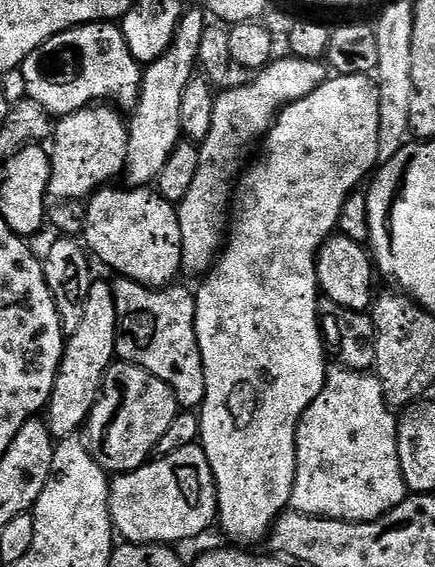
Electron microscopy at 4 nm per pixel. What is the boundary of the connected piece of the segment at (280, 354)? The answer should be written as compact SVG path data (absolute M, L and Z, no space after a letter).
M340 74L327 77L308 96L296 100L290 106L282 109L273 126L265 135L266 155L247 169L237 179L236 193L232 198L232 221L228 226L228 237L224 242L224 249L214 264L214 269L201 279L202 287L196 290L194 303L196 304L196 336L200 356L204 364L204 380L206 381L206 395L200 407L202 432L200 445L208 456L208 464L214 473L214 483L218 493L217 525L231 538L231 543L242 548L250 548L253 542L267 537L271 526L278 515L290 506L290 497L294 491L294 477L296 476L296 432L304 412L320 396L326 383L328 373L328 355L322 341L320 325L320 291L318 288L318 250L327 238L337 231L338 217L344 208L344 200L349 194L355 193L362 181L365 183L371 177L372 171L379 165L378 129L380 128L380 104L378 103L378 88L373 77L361 74L348 76Z

